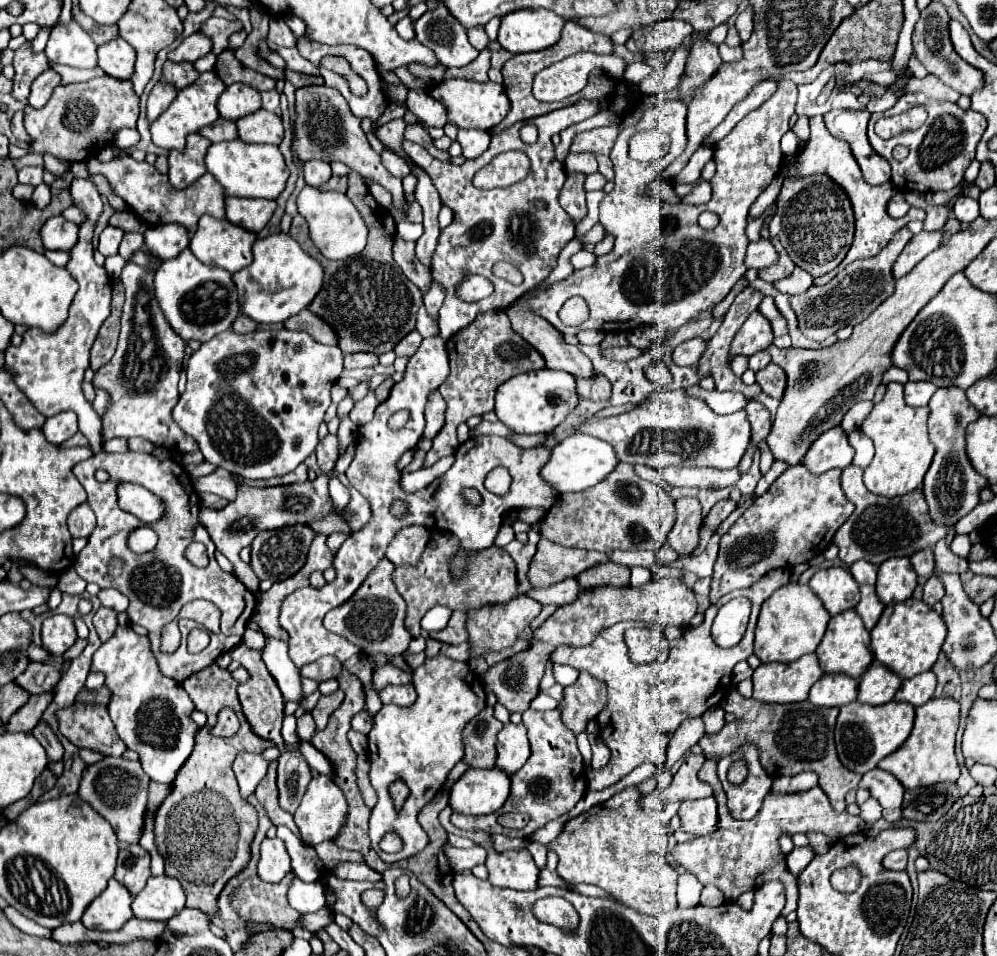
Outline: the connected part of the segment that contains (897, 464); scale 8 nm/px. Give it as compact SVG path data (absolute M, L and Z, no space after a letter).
M889 382L885 398L873 406L861 430L875 444L875 458L863 472L865 486L879 496L903 496L923 484L923 476L935 454L927 434L929 408L911 408L903 400L903 384Z

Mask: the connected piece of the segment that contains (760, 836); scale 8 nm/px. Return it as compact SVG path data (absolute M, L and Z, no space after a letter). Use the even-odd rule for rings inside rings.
M705 760L705 764L699 770L699 780L707 782L713 788L713 798L717 800L717 806L719 806L719 830L717 830L717 834L709 834L709 836L701 836L691 842L685 842L685 844L677 844L671 850L675 864L679 864L679 866L687 868L691 874L695 874L701 884L715 884L725 894L725 900L729 900L729 902L735 902L743 892L755 890L757 886L765 884L767 880L775 880L775 878L783 880L785 896L787 896L785 916L789 912L795 912L797 898L799 898L799 886L797 886L797 878L789 872L789 868L783 860L783 852L779 848L779 838L783 834L793 836L797 832L821 832L821 834L827 834L829 838L837 840L847 834L855 834L855 832L863 830L865 822L861 820L861 816L851 816L847 812L835 812L831 808L829 798L825 796L825 792L821 788L811 788L811 790L797 792L797 794L771 792L771 794L767 794L761 810L757 812L757 816L751 822L735 820L727 810L725 792L721 788L721 782L717 782L715 768L717 768L717 764L713 760Z

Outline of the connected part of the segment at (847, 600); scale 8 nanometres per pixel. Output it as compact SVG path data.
M841 566L815 572L809 586L821 598L831 616L851 610L859 602L859 584L851 576L851 572Z

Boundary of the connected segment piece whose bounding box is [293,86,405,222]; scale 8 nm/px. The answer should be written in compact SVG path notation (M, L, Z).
M305 86L295 90L295 110L297 110L297 120L295 120L295 140L293 140L293 150L299 158L299 162L309 162L309 160L323 160L323 162L343 162L357 174L371 178L373 182L381 184L393 194L393 210L391 214L399 220L405 216L399 212L401 204L405 202L403 196L403 186L399 178L393 178L385 166L381 164L381 156L371 148L365 132L361 130L361 120L351 112L349 104L341 96L339 90L329 88L329 86Z

